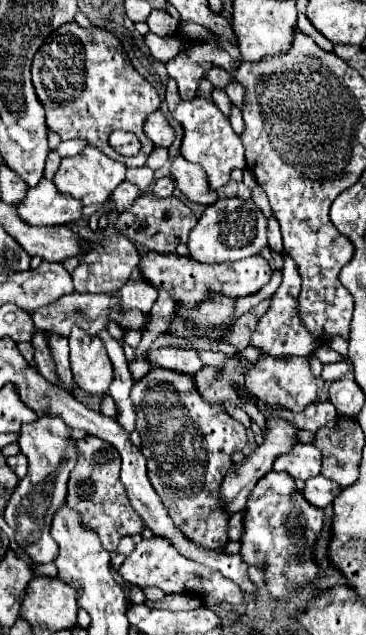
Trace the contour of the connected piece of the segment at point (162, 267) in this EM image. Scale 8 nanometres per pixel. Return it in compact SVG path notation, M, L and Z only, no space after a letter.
M150 252L148 256L144 256L140 260L140 268L142 268L142 276L154 284L156 288L166 288L172 292L174 300L178 304L184 306L196 306L204 300L204 292L222 292L226 296L232 298L242 298L248 294L258 292L264 284L270 282L272 270L268 260L264 260L262 256L250 256L244 260L236 260L236 262L220 262L220 264L200 264L198 260L192 260L190 256L178 256L178 254L156 254Z

